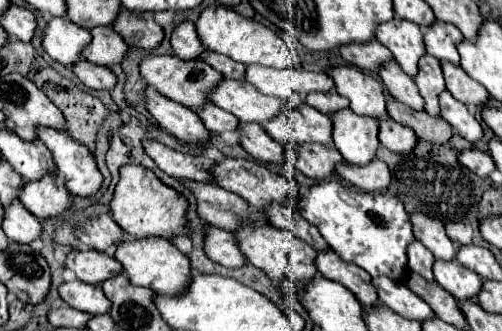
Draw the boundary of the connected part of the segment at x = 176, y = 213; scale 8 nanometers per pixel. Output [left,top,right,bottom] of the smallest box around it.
[109,164,187,240]

